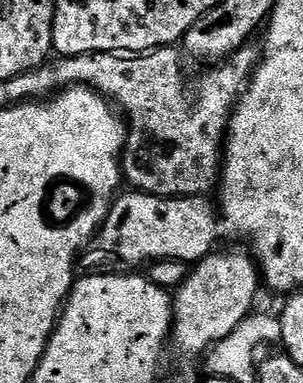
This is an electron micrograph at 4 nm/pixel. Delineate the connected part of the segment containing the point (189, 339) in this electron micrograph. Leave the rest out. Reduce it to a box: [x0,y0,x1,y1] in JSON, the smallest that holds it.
[171,251,262,356]

